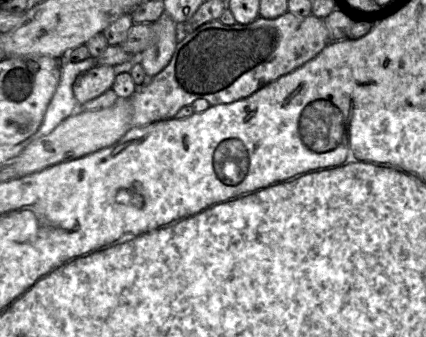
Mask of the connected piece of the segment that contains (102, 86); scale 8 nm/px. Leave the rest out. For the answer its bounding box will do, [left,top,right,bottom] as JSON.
[72,65,115,105]

